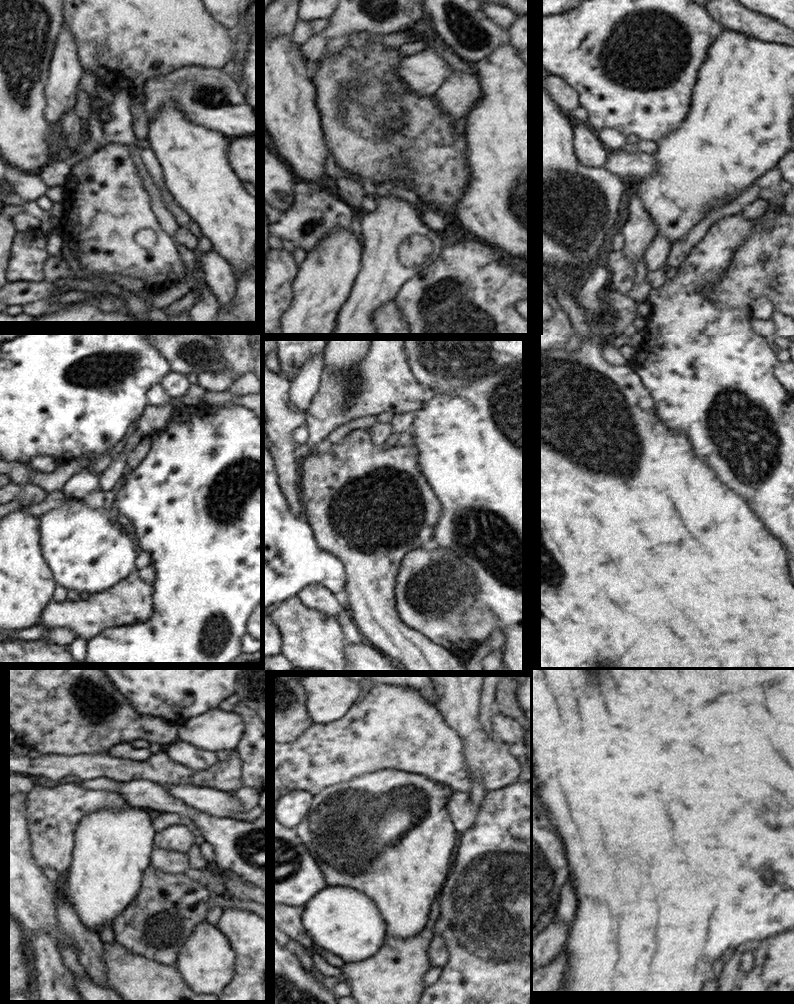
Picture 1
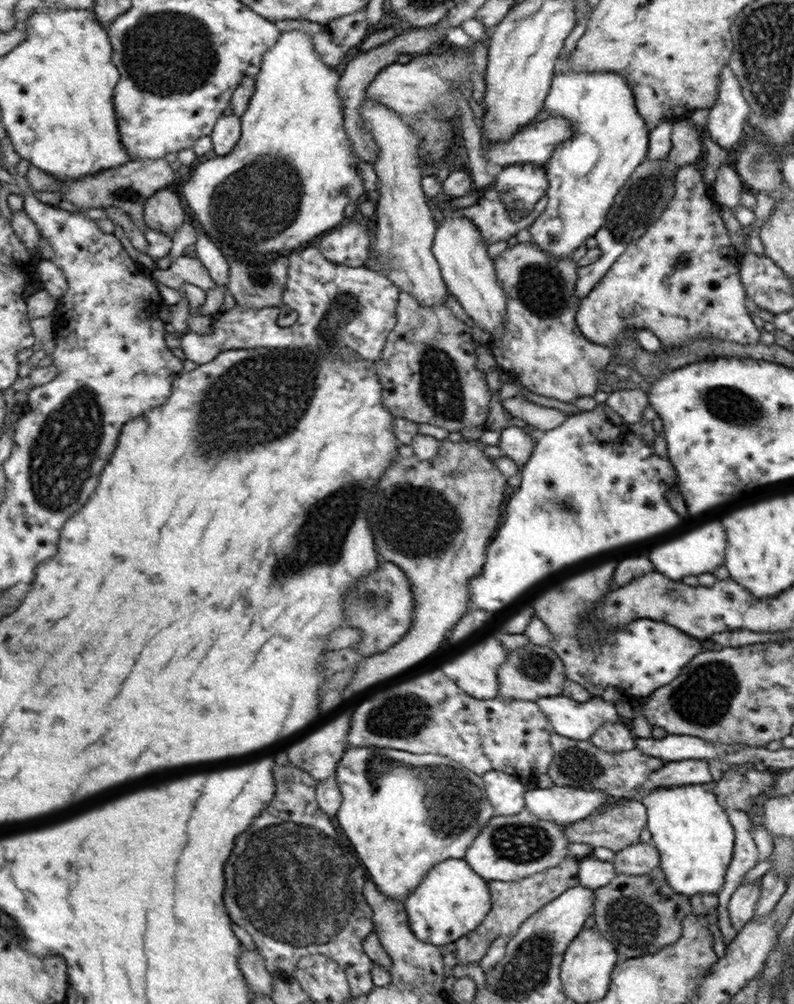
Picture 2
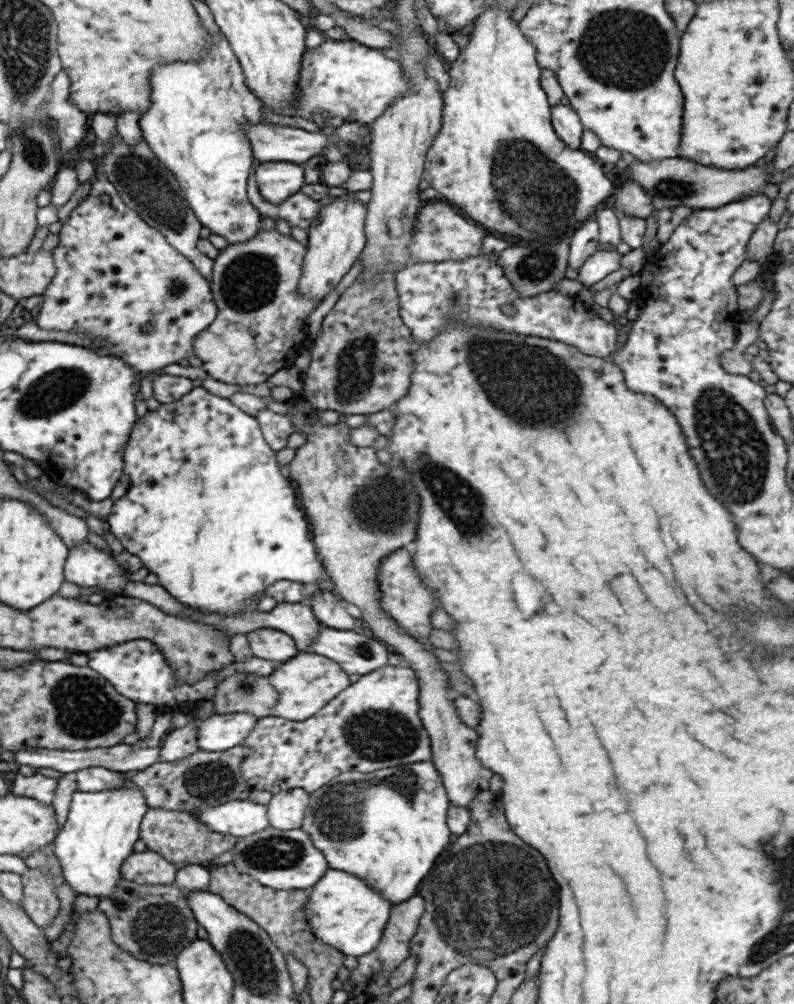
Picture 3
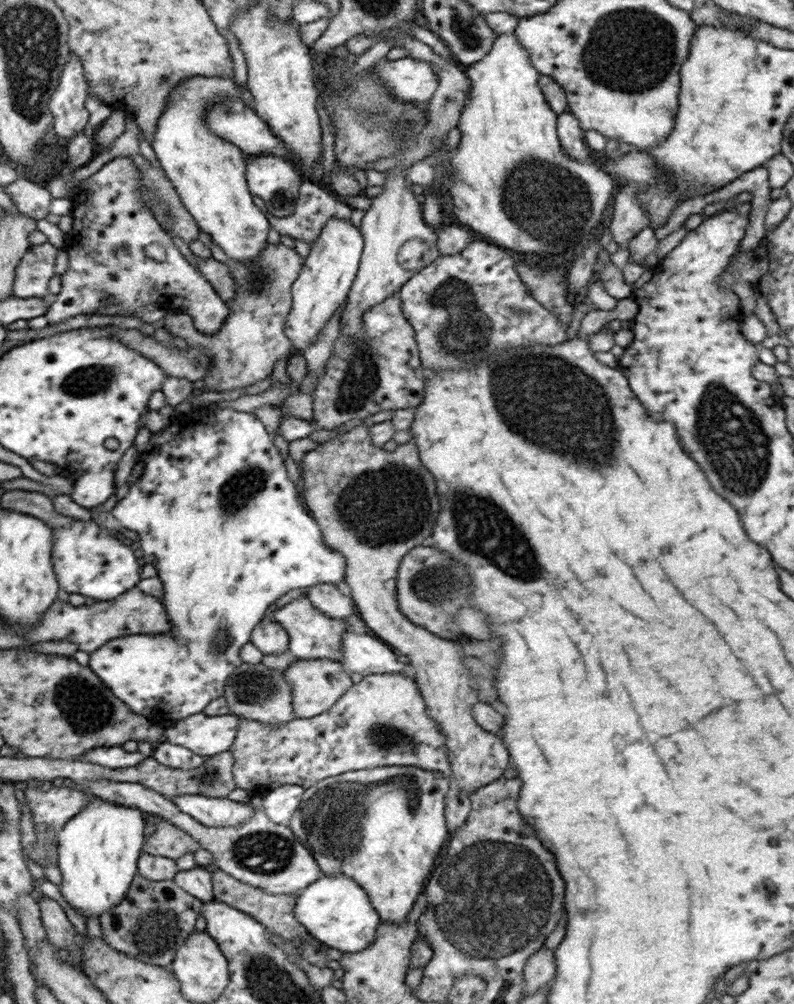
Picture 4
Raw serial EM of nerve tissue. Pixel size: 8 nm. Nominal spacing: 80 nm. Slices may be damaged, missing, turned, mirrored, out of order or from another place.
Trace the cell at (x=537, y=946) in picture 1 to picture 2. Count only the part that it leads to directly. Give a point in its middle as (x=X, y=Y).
(x=251, y=965)

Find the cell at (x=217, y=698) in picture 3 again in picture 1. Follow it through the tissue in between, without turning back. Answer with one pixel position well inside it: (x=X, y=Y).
(x=279, y=704)

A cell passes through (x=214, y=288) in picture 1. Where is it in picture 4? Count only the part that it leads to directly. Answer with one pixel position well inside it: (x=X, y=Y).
(x=219, y=274)

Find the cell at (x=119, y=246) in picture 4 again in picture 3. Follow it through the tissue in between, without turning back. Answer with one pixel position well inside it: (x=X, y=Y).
(x=115, y=274)

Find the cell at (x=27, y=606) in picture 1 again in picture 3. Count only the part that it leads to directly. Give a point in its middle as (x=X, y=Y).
(x=16, y=556)

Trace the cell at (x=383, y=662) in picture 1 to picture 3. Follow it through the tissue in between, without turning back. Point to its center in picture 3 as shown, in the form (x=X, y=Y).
(x=358, y=654)

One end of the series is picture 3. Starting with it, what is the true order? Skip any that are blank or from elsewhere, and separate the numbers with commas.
3, 2, 4, 1

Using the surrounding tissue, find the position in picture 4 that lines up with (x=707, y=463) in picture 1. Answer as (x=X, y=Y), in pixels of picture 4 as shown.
(x=696, y=466)

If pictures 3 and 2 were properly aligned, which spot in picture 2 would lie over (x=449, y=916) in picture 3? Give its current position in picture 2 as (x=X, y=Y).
(x=338, y=902)

